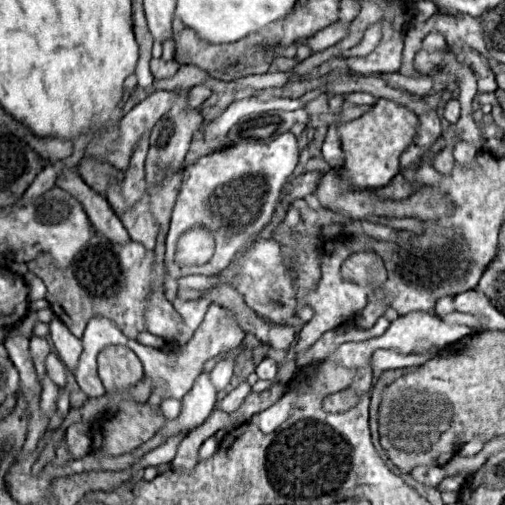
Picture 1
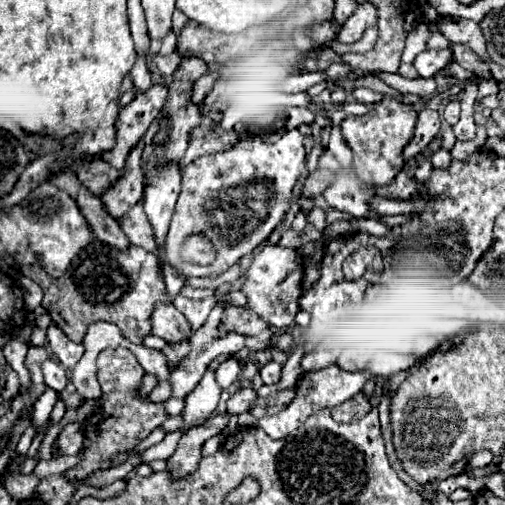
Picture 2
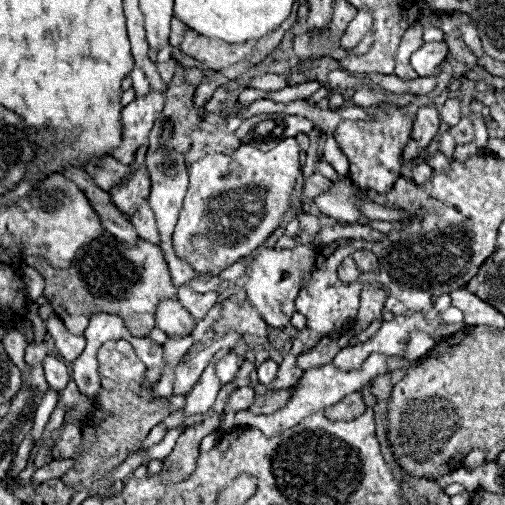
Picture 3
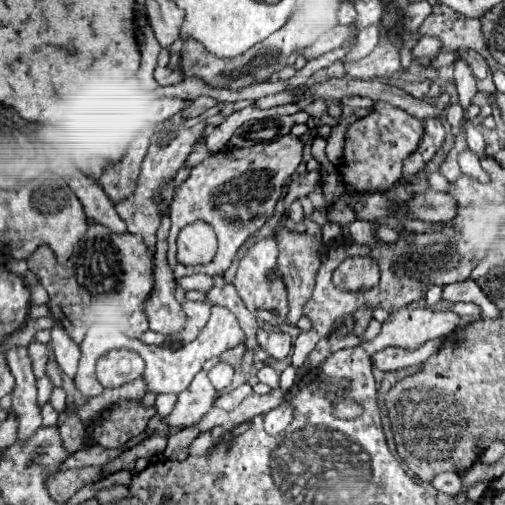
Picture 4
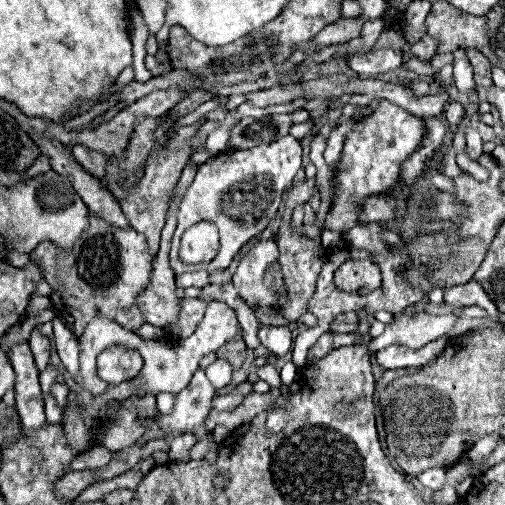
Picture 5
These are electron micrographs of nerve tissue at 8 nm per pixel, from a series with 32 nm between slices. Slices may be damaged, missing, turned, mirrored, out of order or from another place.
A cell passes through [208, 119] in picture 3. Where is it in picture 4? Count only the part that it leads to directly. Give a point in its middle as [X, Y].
[200, 153]

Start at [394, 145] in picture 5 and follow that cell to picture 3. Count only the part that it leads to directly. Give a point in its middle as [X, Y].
[374, 147]

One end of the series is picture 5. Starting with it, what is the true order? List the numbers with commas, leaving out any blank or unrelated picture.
5, 4, 1, 2, 3

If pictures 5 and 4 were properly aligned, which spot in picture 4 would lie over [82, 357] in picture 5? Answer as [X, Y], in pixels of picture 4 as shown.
[81, 362]

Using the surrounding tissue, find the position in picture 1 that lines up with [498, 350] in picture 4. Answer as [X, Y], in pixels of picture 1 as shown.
[500, 357]

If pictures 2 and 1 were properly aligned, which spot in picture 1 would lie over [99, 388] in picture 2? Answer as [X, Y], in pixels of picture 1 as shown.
[101, 387]

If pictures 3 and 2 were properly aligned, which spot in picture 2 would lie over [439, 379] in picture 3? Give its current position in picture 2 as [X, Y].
[442, 380]

